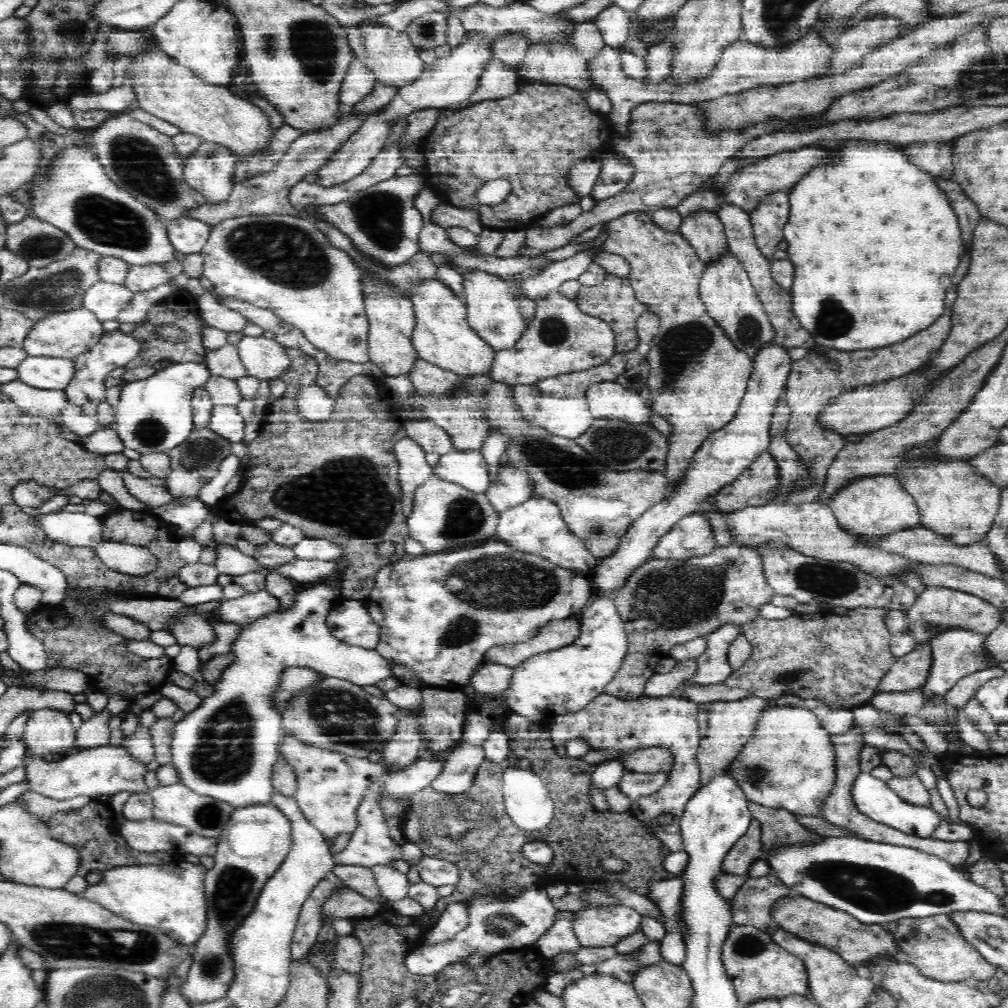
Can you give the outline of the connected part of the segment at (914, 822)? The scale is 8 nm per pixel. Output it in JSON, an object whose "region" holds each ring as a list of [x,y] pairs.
{"region":[[[860,773],[858,778],[854,780],[851,793],[856,809],[862,814],[869,816],[875,822],[892,826],[893,829],[900,830],[908,835],[930,838],[942,822],[941,814],[935,807],[914,805],[910,801],[904,801],[898,793],[894,793],[894,789],[890,789],[885,780],[872,776],[872,773]]]}

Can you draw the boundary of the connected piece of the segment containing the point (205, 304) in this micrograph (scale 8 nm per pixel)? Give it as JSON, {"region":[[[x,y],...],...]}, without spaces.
{"region":[[[205,290],[198,295],[198,314],[208,326],[222,329],[226,332],[238,332],[246,324],[250,324],[250,319],[244,317],[238,311],[226,308],[219,303],[212,292]]]}

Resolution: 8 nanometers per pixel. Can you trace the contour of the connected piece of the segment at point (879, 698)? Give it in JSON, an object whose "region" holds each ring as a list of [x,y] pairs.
{"region":[[[919,688],[919,690],[906,693],[882,692],[875,694],[868,704],[875,706],[881,712],[898,714],[899,716],[917,716],[924,701],[924,693],[922,693],[922,688]]]}

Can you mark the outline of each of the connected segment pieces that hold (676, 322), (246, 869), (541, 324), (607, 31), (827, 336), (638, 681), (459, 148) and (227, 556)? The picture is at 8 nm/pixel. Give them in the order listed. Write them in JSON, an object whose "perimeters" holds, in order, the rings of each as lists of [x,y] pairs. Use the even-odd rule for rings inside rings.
{"perimeters":[[[[635,211],[622,214],[608,224],[608,239],[604,242],[603,249],[607,253],[620,254],[626,259],[630,265],[629,280],[636,298],[646,303],[649,311],[656,313],[660,319],[658,334],[652,340],[650,351],[646,355],[649,375],[645,386],[649,389],[651,410],[669,422],[670,429],[673,430],[667,438],[669,449],[664,474],[669,480],[668,492],[665,494],[665,498],[668,498],[670,492],[682,482],[686,466],[695,450],[698,450],[710,434],[726,426],[738,412],[753,371],[753,362],[749,356],[734,347],[717,322],[708,316],[699,295],[700,280],[707,266],[682,235],[659,228],[653,222],[651,213]]],[[[272,802],[238,807],[230,815],[230,820],[226,822],[217,842],[214,866],[205,876],[205,897],[208,906],[206,933],[191,947],[193,962],[190,971],[185,974],[182,986],[176,989],[191,1006],[214,1002],[226,996],[234,975],[234,961],[229,952],[230,934],[234,932],[236,926],[239,928],[242,921],[250,914],[262,887],[289,853],[292,846],[292,830],[289,818]]],[[[560,290],[550,292],[547,297],[536,302],[536,314],[526,322],[526,330],[514,349],[497,352],[491,369],[491,379],[506,385],[534,385],[544,378],[557,377],[561,374],[578,372],[591,366],[606,364],[616,354],[615,334],[611,326],[601,318],[583,313],[575,300],[560,294]]],[[[617,5],[610,6],[610,8],[606,8],[604,12],[595,16],[594,21],[598,25],[604,44],[623,45],[628,40],[631,18],[632,14]]],[[[850,140],[840,149],[833,163],[816,166],[788,190],[790,213],[783,236],[788,243],[787,253],[795,269],[794,284],[790,290],[791,309],[802,326],[811,334],[815,345],[842,353],[868,350],[868,348],[885,349],[884,346],[897,345],[914,337],[914,334],[928,329],[944,314],[946,290],[952,284],[952,277],[959,265],[960,253],[964,250],[959,220],[953,212],[950,201],[945,197],[946,193],[929,174],[915,168],[909,162],[909,157],[902,153],[902,148],[898,149],[896,145],[888,142]]],[[[762,542],[758,545],[730,544],[716,546],[714,553],[693,557],[686,561],[666,561],[650,559],[633,570],[626,582],[613,596],[616,609],[624,621],[628,648],[620,668],[605,688],[605,693],[620,698],[633,700],[645,695],[648,679],[656,673],[658,663],[670,656],[669,650],[678,643],[708,635],[722,625],[745,625],[758,618],[758,610],[771,604],[774,592],[766,581],[763,569],[763,554],[766,551],[789,548],[785,542]]],[[[522,80],[519,90],[509,97],[465,104],[456,110],[440,109],[434,128],[420,142],[426,157],[422,173],[427,188],[436,193],[441,203],[449,203],[466,211],[476,211],[479,222],[485,228],[502,233],[525,230],[553,208],[579,203],[580,196],[568,184],[569,166],[578,159],[604,155],[614,137],[612,127],[613,124],[604,115],[588,106],[580,91],[566,85]],[[496,178],[508,179],[511,193],[501,204],[481,204],[477,190]]],[[[216,543],[216,549],[218,552],[213,565],[220,571],[216,583],[222,587],[233,581],[233,575],[256,572],[263,568],[254,557],[242,553],[236,546]]]]}

